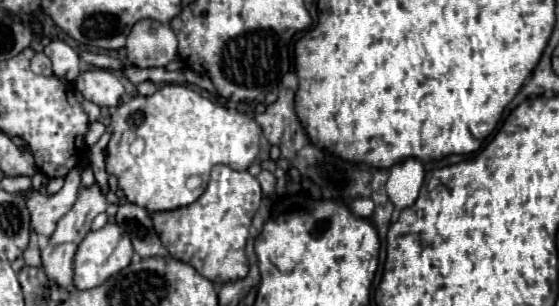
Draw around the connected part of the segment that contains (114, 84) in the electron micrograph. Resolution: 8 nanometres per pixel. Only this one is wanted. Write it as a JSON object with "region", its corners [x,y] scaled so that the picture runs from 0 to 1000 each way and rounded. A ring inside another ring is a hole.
{"region":[[[161,225],[143,239],[132,265],[132,291],[175,350],[208,350],[215,337],[215,310],[222,304],[222,278],[211,245],[193,225]]]}

